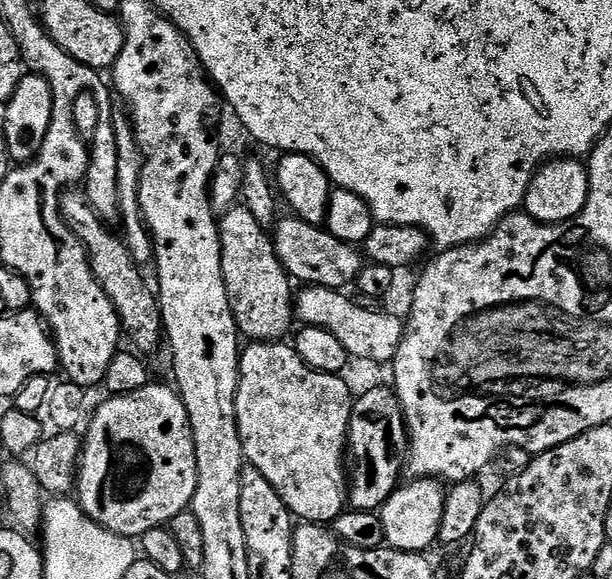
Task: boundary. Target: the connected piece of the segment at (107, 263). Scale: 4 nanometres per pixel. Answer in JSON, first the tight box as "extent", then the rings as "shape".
{"extent":[59,191,163,356],"shape":[[[64,191],[59,197],[59,213],[63,215],[63,221],[67,223],[72,234],[83,243],[83,249],[87,251],[87,260],[101,290],[105,290],[105,294],[118,312],[120,329],[124,337],[129,338],[133,344],[131,346],[138,353],[150,356],[149,354],[163,342],[162,316],[159,312],[158,297],[143,278],[140,265],[129,254],[126,241],[107,229],[110,228],[108,221],[102,220],[93,210],[93,206],[89,206],[86,191]]]}

